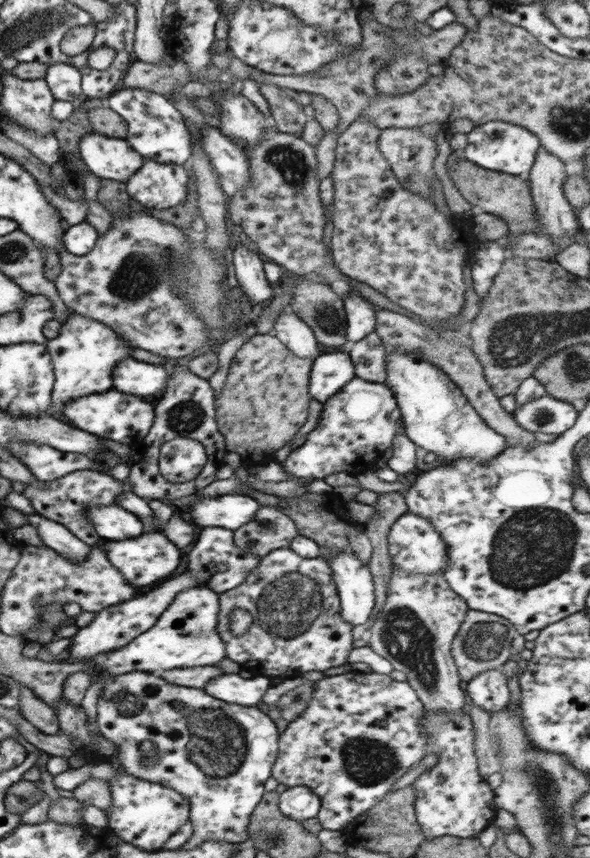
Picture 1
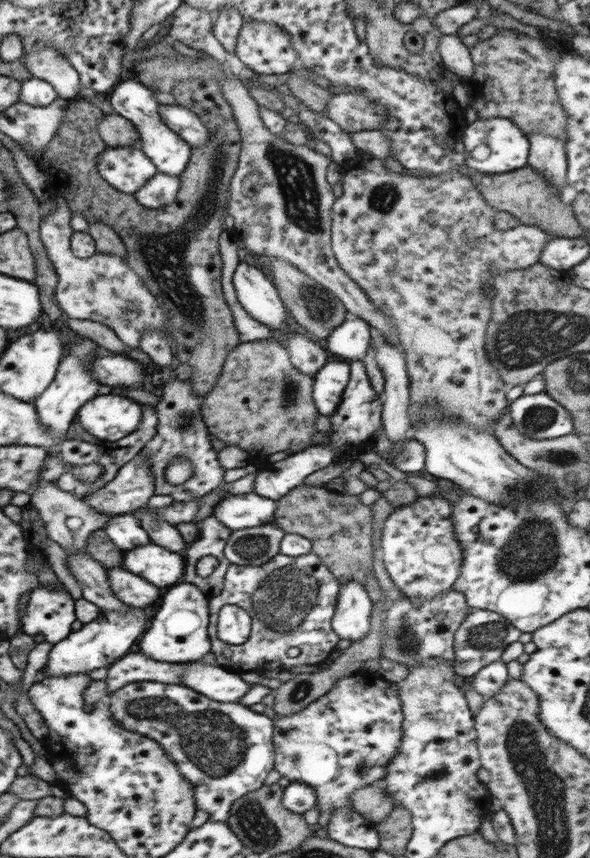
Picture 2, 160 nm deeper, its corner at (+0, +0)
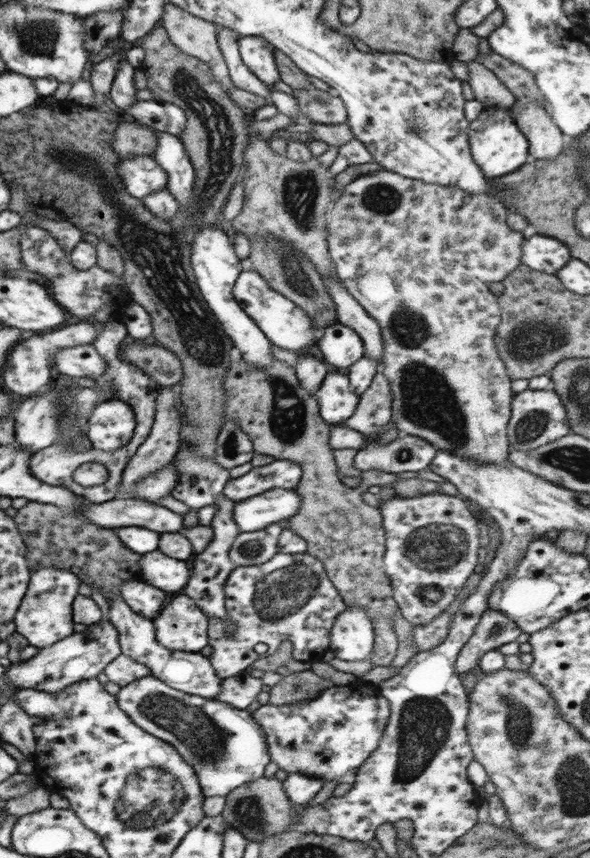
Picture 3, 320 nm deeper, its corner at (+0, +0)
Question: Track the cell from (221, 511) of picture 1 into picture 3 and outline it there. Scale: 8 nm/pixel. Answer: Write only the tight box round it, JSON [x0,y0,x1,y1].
[232,488,302,532]

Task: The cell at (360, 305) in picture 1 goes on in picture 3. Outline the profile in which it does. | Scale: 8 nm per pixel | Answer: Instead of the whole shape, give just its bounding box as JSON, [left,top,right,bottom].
[316,322,365,368]

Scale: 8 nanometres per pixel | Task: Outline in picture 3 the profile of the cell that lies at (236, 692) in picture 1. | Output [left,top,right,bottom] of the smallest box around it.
[106,594,221,698]

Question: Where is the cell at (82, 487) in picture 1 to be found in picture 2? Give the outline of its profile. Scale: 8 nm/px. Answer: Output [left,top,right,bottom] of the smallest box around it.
[82,453,155,514]

